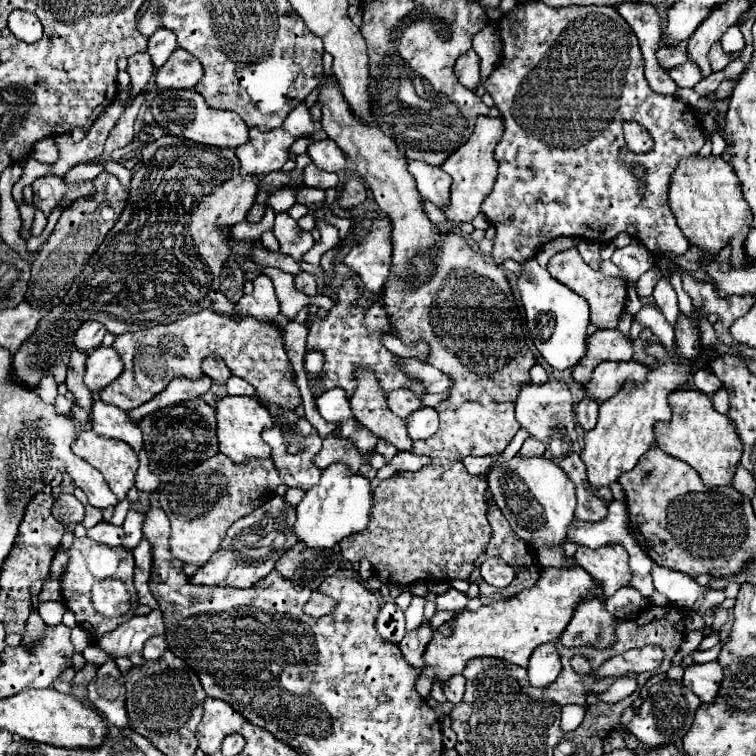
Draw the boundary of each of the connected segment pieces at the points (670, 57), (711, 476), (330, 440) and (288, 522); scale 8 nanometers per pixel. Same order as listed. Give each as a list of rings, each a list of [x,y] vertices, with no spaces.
[[[683,40],[679,44],[679,48],[673,48],[673,46],[667,46],[663,44],[659,50],[657,50],[657,58],[661,60],[661,64],[669,70],[669,68],[675,68],[677,64],[685,64],[689,62],[689,54],[687,54],[687,40]]]
[[[689,388],[671,392],[669,406],[673,412],[671,420],[655,424],[655,446],[659,446],[669,456],[687,462],[693,470],[697,470],[705,486],[713,488],[729,484],[743,452],[743,442],[739,440],[729,416],[719,414],[707,394]]]
[[[335,428],[329,436],[323,438],[323,448],[315,456],[315,464],[319,468],[327,468],[329,464],[341,460],[343,464],[349,464],[349,468],[359,470],[363,464],[363,454],[355,448],[355,444],[349,438],[343,438],[339,434],[339,428]]]
[[[275,494],[269,502],[265,502],[257,512],[237,520],[229,530],[225,540],[221,542],[221,550],[207,562],[199,572],[191,578],[195,584],[207,584],[207,586],[233,586],[241,584],[237,588],[249,588],[263,576],[267,576],[275,562],[297,544],[297,534],[293,530],[295,526],[295,506],[287,504],[283,496]]]

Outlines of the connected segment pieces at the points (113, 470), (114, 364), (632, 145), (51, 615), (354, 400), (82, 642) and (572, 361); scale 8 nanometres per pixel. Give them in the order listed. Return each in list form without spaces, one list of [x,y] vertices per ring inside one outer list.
[[[81,430],[71,448],[105,476],[113,494],[123,502],[129,488],[135,486],[135,474],[139,468],[137,452],[123,440],[101,438],[91,430]]]
[[[97,348],[87,358],[83,382],[87,384],[87,388],[93,394],[97,394],[121,374],[121,368],[123,368],[123,364],[121,364],[117,352],[113,352],[113,348]]]
[[[631,121],[623,124],[623,133],[627,148],[635,154],[645,154],[651,152],[653,148],[653,138],[649,132],[639,123]]]
[[[45,602],[39,606],[39,614],[47,625],[57,625],[62,623],[63,612],[65,612],[65,602]]]
[[[369,368],[355,370],[357,388],[349,398],[353,416],[365,428],[369,428],[377,438],[385,438],[397,450],[409,450],[411,438],[407,434],[405,420],[393,414],[387,406],[387,394],[381,388],[377,376]]]
[[[79,625],[71,630],[71,641],[76,652],[83,652],[91,644],[91,639],[91,634],[87,630],[83,630]]]
[[[535,258],[525,260],[521,264],[521,274],[517,278],[517,290],[527,314],[527,328],[531,334],[531,340],[539,354],[545,358],[545,362],[557,370],[573,368],[581,356],[585,356],[585,340],[587,340],[587,324],[589,324],[589,304],[551,278],[547,268],[539,266]]]

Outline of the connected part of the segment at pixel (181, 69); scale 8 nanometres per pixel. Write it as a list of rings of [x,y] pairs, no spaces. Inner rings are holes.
[[[177,48],[171,58],[157,70],[155,82],[159,90],[169,88],[193,88],[201,80],[203,68],[195,60],[195,56],[189,56],[183,48]]]

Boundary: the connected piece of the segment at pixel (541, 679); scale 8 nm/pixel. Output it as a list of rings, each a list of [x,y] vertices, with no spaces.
[[[543,644],[541,648],[535,648],[527,666],[529,682],[533,686],[545,688],[553,684],[555,678],[559,676],[559,670],[561,670],[561,662],[553,644]]]

